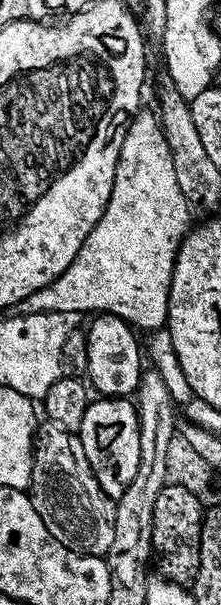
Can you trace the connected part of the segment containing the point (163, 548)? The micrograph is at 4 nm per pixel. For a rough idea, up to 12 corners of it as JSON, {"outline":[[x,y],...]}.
{"outline":[[167,482],[155,500],[160,574],[189,587],[199,573],[200,497]]}

